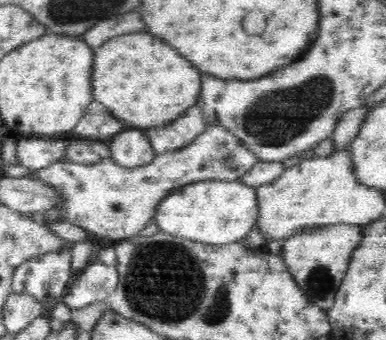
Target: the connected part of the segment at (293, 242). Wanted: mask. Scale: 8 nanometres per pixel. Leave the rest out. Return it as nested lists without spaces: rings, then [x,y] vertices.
[[[322,225],[294,233],[280,240],[281,260],[294,284],[304,293],[305,300],[315,308],[327,311],[332,305],[337,286],[344,276],[349,252],[359,243],[359,225]]]

